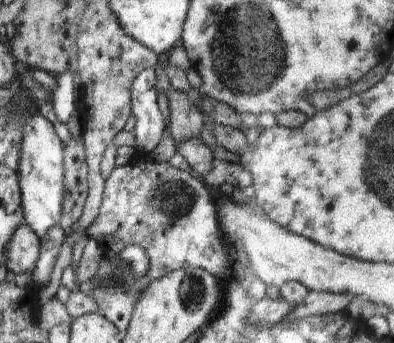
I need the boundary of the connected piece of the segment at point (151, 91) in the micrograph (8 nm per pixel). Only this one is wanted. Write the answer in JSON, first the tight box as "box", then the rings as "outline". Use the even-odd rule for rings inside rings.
{"box":[130,68,166,155],"outline":[[[147,68],[141,70],[141,72],[135,77],[130,90],[131,108],[133,116],[137,120],[135,130],[133,130],[135,135],[135,149],[145,150],[145,152],[148,152],[150,155],[153,153],[153,150],[157,148],[157,144],[161,142],[161,136],[163,136],[166,126],[164,116],[157,104],[158,92],[156,85],[157,77],[155,76],[155,69]]]}

